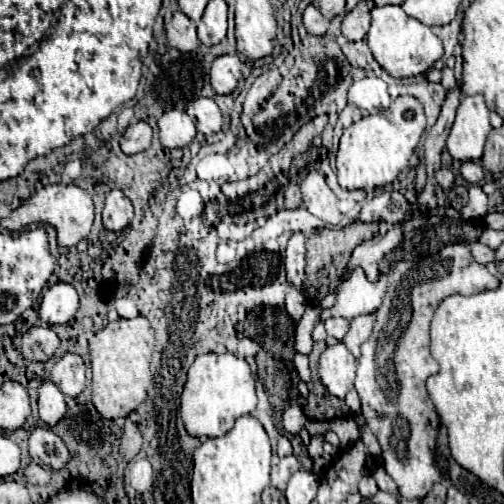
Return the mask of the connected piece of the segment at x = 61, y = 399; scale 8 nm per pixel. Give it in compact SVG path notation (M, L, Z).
M43 382L39 386L39 418L45 424L55 426L65 416L65 410L67 406L63 392L53 382Z

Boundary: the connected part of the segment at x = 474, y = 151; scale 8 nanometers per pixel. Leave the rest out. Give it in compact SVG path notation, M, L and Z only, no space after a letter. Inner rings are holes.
M463 96L457 108L455 124L447 138L447 150L453 160L477 162L483 156L483 146L489 130L489 108L485 106L483 96Z

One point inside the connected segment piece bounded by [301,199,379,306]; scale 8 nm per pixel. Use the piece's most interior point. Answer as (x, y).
(328, 251)

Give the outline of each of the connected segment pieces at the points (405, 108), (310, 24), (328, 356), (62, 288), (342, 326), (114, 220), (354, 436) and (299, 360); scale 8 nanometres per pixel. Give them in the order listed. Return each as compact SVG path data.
M399 96L387 110L381 112L385 112L387 120L371 120L371 116L365 116L351 124L341 136L337 150L337 178L343 190L369 192L397 180L399 172L407 168L409 158L425 132L425 114L421 102L413 96Z
M307 6L305 8L303 24L305 24L307 32L315 34L315 36L323 36L327 32L327 28L329 28L329 20L315 6Z
M343 342L329 346L319 360L321 382L337 398L345 398L345 394L353 388L355 368L357 368L357 360L345 348Z
M59 282L43 290L39 316L47 324L67 324L79 308L77 290L71 284Z
M327 318L325 320L325 330L329 336L335 336L337 340L343 340L343 336L349 330L349 322L341 320L341 318Z
M111 190L103 208L103 226L111 232L123 230L133 220L133 204L121 190Z
M335 418L335 420L331 420L329 424L331 424L331 430L339 436L343 448L349 446L349 444L353 444L353 442L357 442L357 440L361 438L359 428L355 426L353 418Z
M295 354L293 364L295 364L295 368L297 368L301 380L303 380L303 382L309 382L309 380L311 380L311 370L309 370L309 360L307 360L307 356Z

